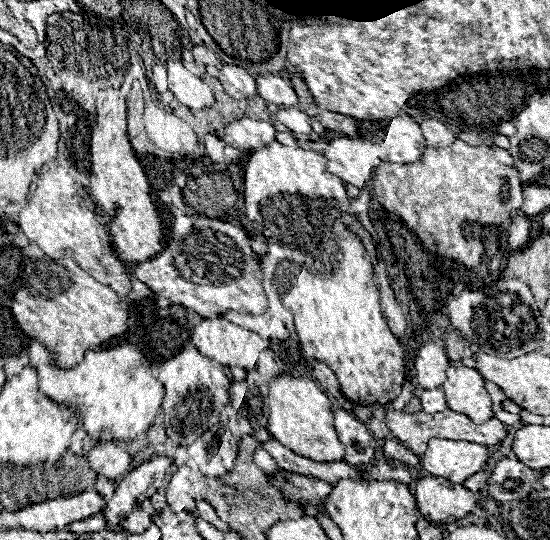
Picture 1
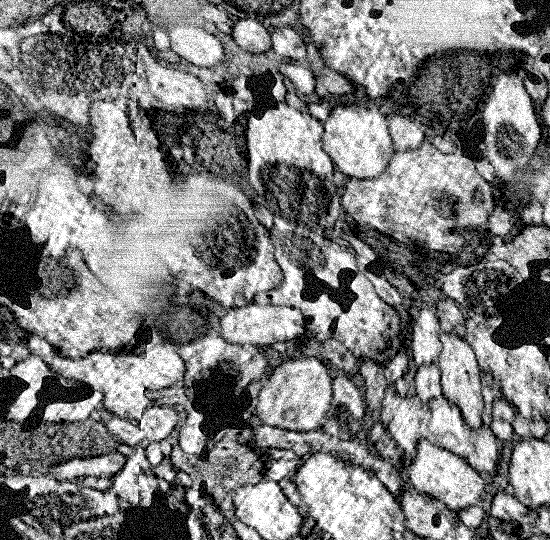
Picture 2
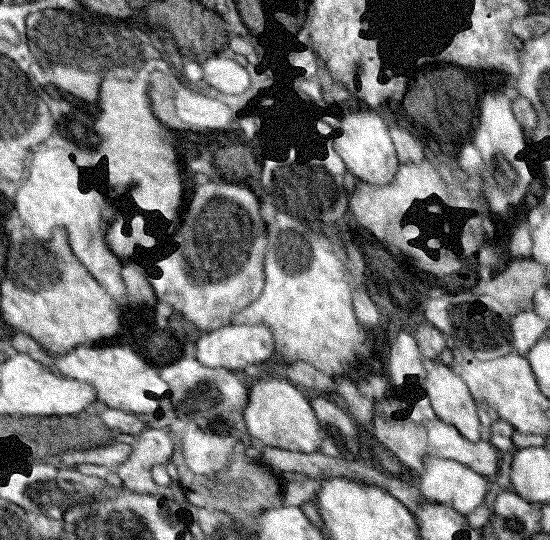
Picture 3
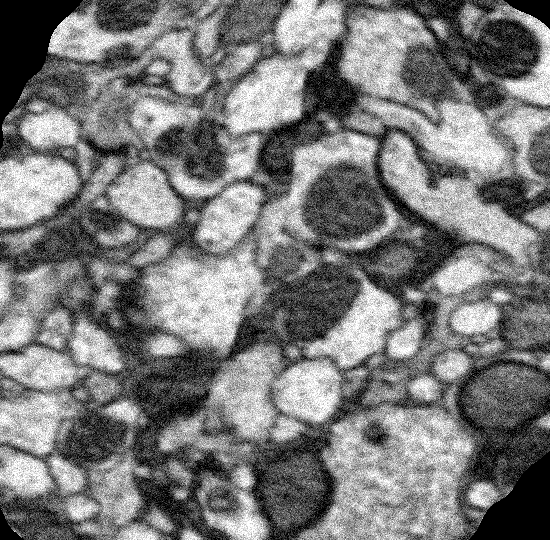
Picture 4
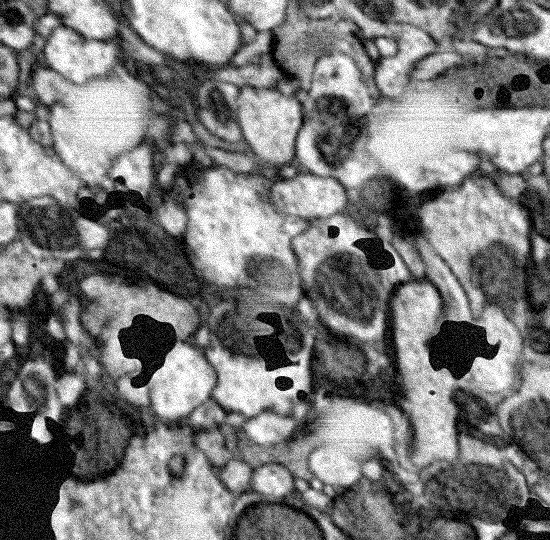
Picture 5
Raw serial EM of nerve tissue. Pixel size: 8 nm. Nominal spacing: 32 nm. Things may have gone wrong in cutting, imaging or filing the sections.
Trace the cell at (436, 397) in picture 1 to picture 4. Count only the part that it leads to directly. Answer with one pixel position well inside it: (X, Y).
(56, 330)

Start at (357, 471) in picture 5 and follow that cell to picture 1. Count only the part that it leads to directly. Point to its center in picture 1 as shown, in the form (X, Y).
(194, 93)

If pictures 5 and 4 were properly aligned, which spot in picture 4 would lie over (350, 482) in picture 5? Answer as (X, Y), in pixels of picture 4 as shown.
(497, 317)

